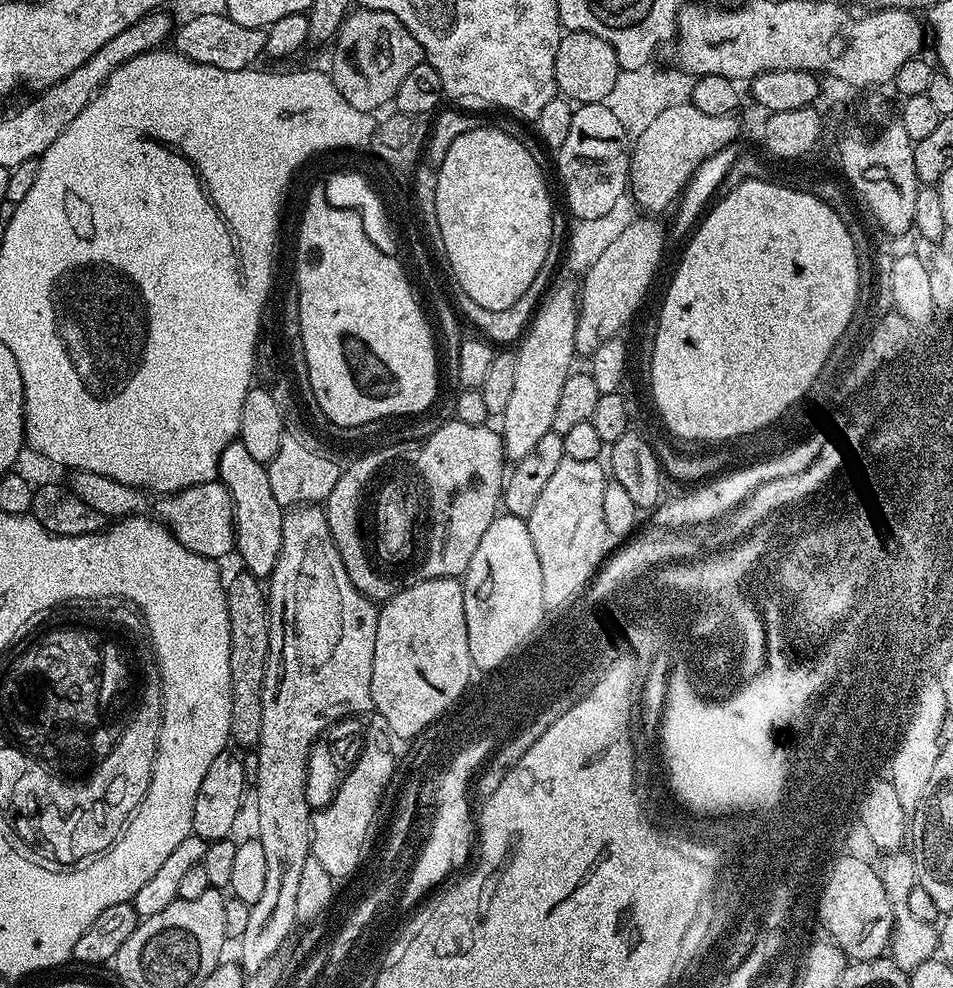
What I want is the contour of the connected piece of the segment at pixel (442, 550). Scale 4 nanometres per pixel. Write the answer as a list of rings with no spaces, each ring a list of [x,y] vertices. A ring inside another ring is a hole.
[[[449,418],[441,428],[427,433],[426,438],[428,448],[424,450],[420,465],[424,475],[433,485],[432,492],[435,493],[433,503],[436,510],[436,532],[433,532],[432,553],[425,564],[426,580],[447,576],[460,578],[470,566],[470,558],[474,558],[474,550],[478,550],[478,542],[482,542],[482,534],[486,534],[490,522],[502,508],[502,493],[506,479],[504,437],[488,424],[471,424]]]

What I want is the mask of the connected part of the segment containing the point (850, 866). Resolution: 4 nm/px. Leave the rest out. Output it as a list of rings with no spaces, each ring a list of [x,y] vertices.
[[[841,856],[833,864],[823,913],[832,932],[839,936],[836,947],[844,944],[854,962],[881,959],[890,948],[894,905],[886,894],[886,886],[882,886],[879,871],[872,869],[871,863],[854,857]]]

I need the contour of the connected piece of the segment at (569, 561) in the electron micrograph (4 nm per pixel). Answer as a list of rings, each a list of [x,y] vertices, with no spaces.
[[[565,458],[554,470],[554,475],[546,482],[538,503],[526,518],[530,538],[534,538],[534,550],[538,550],[538,560],[544,567],[545,591],[549,604],[561,604],[575,593],[576,588],[587,579],[592,568],[604,563],[609,555],[610,537],[606,530],[606,517],[602,515],[602,494],[606,483],[606,468],[600,460],[574,462]]]

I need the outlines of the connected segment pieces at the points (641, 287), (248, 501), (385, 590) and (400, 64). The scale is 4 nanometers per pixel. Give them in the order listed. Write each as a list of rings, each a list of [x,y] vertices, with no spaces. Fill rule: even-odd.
[[[635,219],[583,273],[584,285],[578,288],[576,313],[576,350],[581,357],[591,358],[602,342],[620,336],[623,328],[631,322],[632,315],[647,298],[648,287],[660,268],[666,240],[665,226]]]
[[[237,438],[229,442],[226,450],[222,450],[218,479],[221,484],[226,486],[226,490],[230,490],[230,496],[234,502],[238,552],[248,556],[255,550],[256,544],[260,544],[260,553],[256,556],[256,569],[254,569],[254,572],[260,578],[271,577],[276,565],[274,541],[279,542],[282,538],[284,512],[280,504],[274,502],[274,493],[270,490],[267,467],[254,462],[254,457],[248,453],[246,446],[242,446],[242,442]],[[268,519],[272,519],[272,528],[264,521]]]
[[[371,450],[364,452],[364,458],[360,463],[349,463],[343,469],[338,478],[338,486],[330,490],[326,503],[323,505],[324,513],[330,526],[330,534],[338,546],[338,554],[346,566],[346,574],[350,574],[350,582],[364,595],[367,600],[383,602],[394,595],[394,585],[387,576],[381,574],[374,567],[370,548],[364,545],[364,532],[356,524],[356,507],[359,499],[360,488],[363,488],[365,477],[376,467],[381,458],[376,457]],[[372,564],[373,568],[372,569]],[[376,572],[377,573],[376,573]]]
[[[357,7],[349,11],[334,37],[335,44],[330,67],[334,86],[338,86],[338,94],[342,94],[350,106],[366,114],[379,113],[379,108],[387,104],[389,107],[395,101],[398,86],[402,86],[406,74],[422,63],[422,53],[414,34],[410,34],[410,30],[386,10]]]

